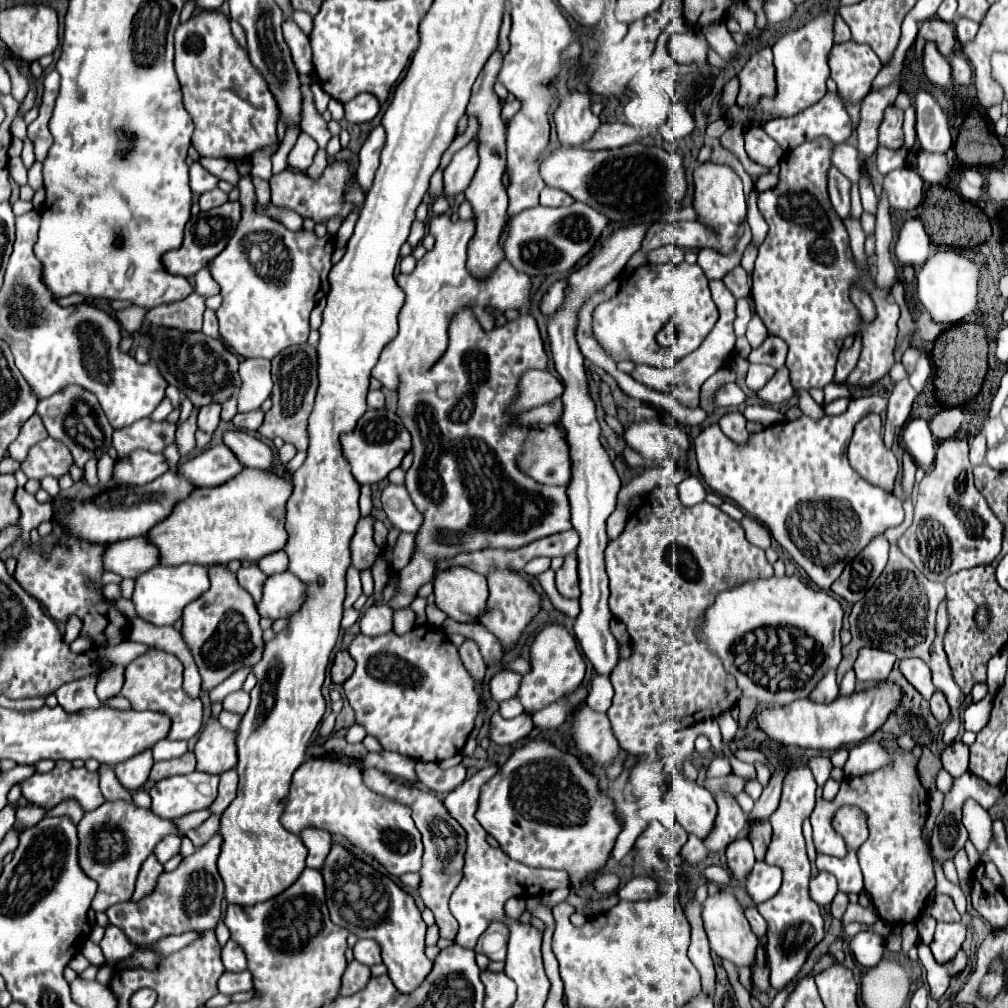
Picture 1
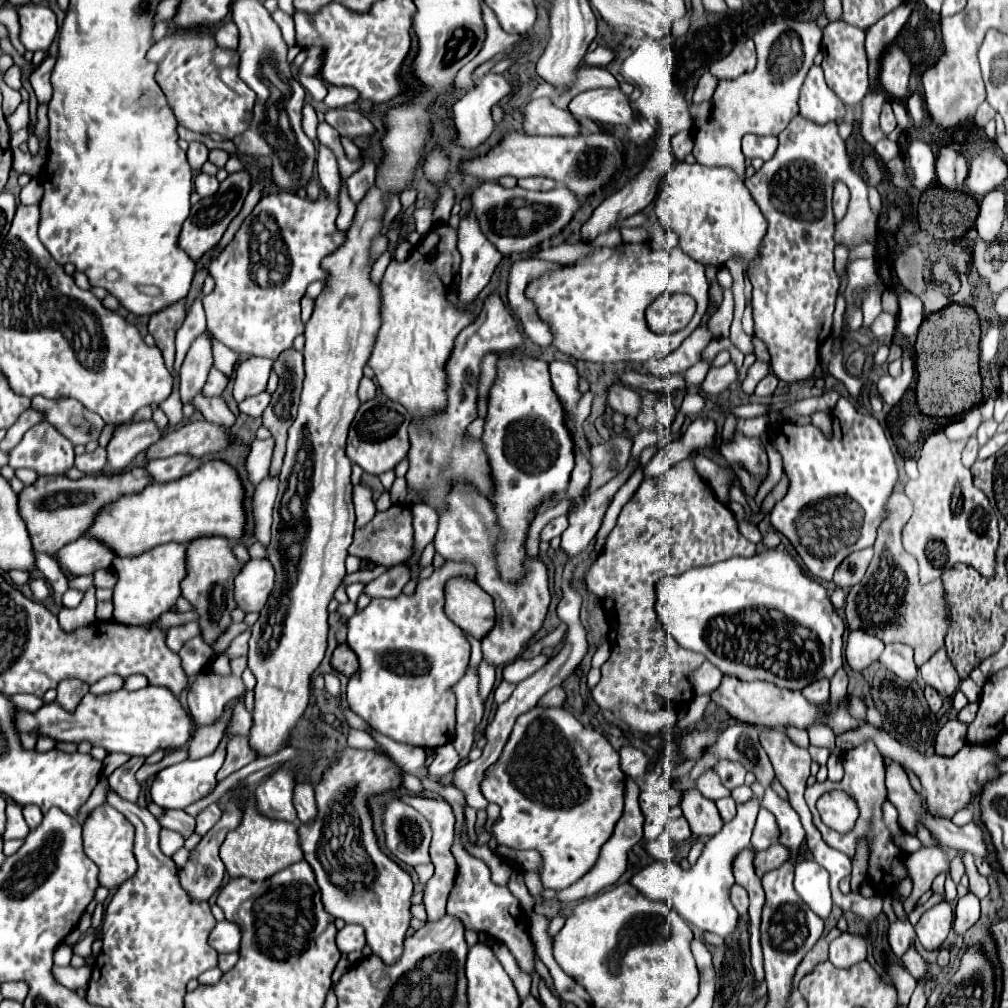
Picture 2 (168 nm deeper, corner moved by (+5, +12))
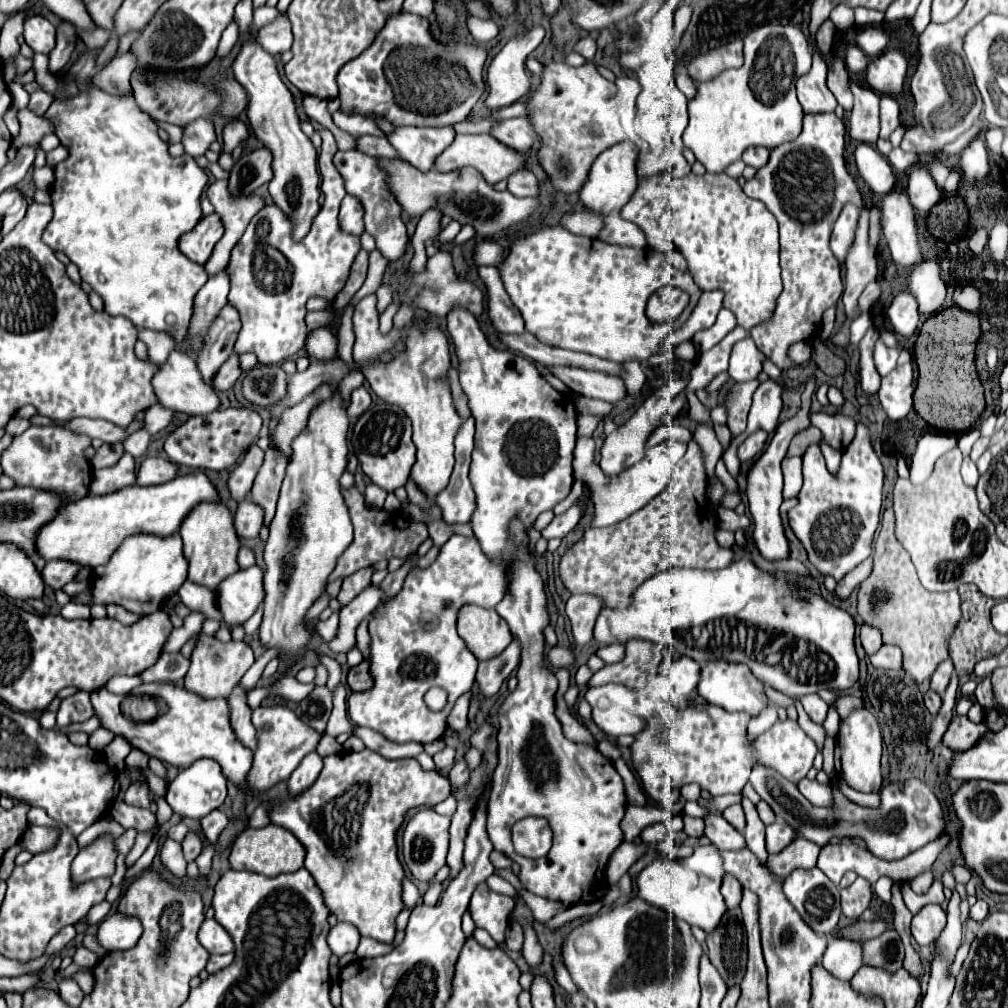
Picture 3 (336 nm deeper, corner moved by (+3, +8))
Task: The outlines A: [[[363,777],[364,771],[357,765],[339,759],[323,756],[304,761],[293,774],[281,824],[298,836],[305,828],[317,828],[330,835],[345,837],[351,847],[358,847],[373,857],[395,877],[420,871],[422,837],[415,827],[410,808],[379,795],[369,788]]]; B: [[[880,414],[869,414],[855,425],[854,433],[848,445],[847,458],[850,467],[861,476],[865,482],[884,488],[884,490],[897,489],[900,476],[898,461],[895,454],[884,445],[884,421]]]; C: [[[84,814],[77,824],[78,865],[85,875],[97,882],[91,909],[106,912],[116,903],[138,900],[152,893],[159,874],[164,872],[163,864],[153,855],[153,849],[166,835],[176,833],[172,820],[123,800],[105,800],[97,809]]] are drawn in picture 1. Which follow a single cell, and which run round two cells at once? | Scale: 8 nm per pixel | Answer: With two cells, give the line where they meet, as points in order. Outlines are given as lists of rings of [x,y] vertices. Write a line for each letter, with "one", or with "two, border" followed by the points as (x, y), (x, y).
A: one
B: one
C: two, border (152, 854), (141, 864), (138, 870), (131, 898)

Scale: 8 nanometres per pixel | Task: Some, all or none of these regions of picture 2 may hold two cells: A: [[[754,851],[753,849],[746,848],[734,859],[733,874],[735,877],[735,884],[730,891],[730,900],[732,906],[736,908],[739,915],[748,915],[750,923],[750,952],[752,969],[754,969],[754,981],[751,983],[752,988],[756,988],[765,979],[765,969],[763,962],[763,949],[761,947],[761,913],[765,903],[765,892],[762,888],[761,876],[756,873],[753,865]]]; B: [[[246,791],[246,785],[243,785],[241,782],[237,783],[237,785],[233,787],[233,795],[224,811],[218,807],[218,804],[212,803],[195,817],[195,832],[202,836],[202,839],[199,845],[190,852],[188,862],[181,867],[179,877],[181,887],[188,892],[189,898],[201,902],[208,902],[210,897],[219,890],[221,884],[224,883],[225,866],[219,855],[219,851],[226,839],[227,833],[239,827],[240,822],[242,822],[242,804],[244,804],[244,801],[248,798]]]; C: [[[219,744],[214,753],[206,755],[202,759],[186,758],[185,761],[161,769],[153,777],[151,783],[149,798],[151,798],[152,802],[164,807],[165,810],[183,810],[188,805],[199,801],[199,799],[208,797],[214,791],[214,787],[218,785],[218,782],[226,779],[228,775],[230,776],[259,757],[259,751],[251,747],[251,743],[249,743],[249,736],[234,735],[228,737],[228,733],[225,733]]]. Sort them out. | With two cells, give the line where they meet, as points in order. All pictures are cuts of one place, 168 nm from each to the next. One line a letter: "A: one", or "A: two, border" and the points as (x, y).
A: two, border (735, 884), (739, 884), (746, 892), (748, 898), (747, 914)
B: two, border (223, 811), (214, 824), (203, 836)
C: two, border (229, 737), (226, 743), (223, 762), (216, 774), (218, 781)

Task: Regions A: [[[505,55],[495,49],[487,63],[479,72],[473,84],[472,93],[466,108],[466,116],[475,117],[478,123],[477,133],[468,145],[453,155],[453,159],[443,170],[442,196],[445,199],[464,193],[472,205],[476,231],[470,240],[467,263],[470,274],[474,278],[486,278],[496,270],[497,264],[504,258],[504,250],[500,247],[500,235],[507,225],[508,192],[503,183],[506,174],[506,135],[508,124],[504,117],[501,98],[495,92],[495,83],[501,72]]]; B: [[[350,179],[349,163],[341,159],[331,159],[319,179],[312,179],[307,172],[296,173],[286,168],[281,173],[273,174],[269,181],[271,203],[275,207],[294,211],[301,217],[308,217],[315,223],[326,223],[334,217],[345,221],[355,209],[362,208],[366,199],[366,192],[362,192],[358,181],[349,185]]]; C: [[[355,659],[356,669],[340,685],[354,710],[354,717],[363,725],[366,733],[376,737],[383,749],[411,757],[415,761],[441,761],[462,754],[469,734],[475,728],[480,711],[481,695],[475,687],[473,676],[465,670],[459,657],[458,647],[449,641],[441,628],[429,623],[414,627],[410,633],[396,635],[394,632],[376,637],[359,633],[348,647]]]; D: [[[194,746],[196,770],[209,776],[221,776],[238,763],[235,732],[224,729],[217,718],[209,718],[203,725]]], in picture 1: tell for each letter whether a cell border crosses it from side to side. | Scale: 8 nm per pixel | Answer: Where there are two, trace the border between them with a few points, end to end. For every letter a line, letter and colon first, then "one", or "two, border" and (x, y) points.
A: two, border (471, 141), (475, 144), (478, 163), (474, 175), (464, 192)
B: one
C: one
D: one

